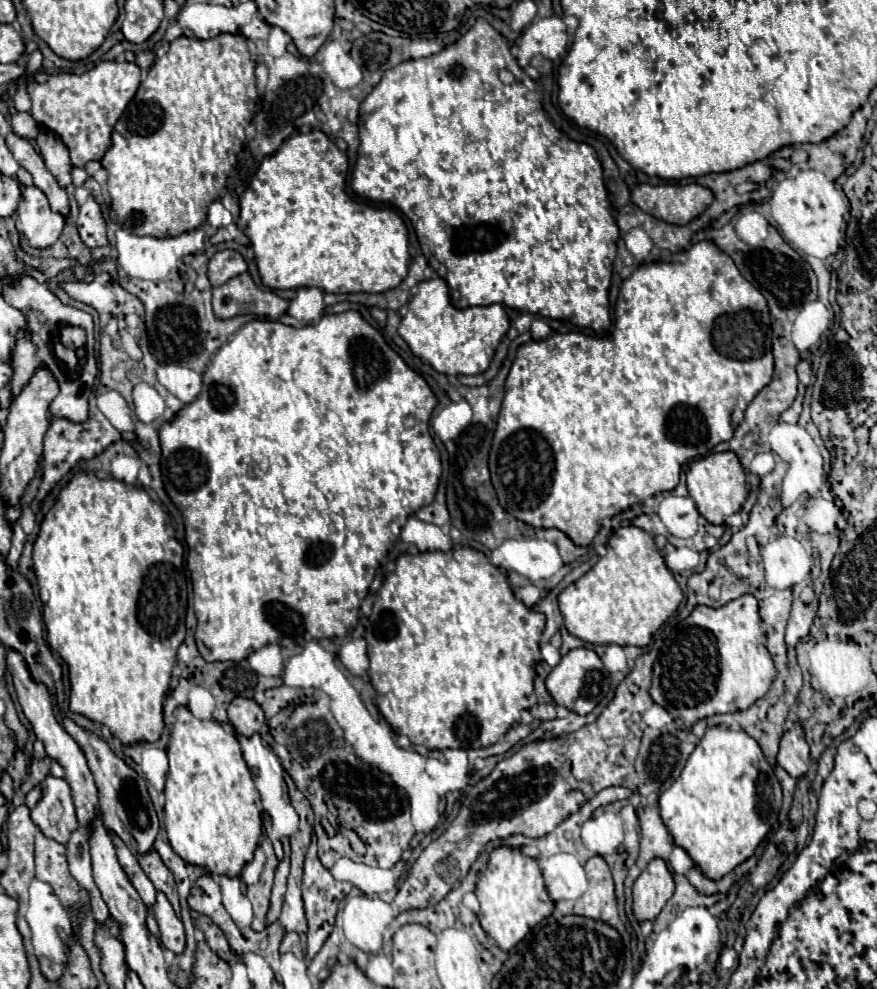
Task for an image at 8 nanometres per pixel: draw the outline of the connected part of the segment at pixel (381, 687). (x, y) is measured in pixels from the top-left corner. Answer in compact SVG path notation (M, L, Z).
M455 545L451 551L435 551L435 553L417 553L417 555L401 555L395 563L395 571L387 575L381 589L375 595L373 613L371 613L371 633L365 635L367 639L367 655L369 655L369 679L375 689L375 705L379 707L381 715L387 719L391 729L397 735L407 735L413 745L423 745L427 749L479 749L497 743L507 729L521 719L521 711L529 709L529 695L533 693L533 679L535 679L535 665L541 659L539 653L539 639L545 627L545 615L525 607L511 591L507 575L493 567L489 559L471 547Z

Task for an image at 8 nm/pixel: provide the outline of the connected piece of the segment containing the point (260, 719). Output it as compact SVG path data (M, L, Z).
M237 697L229 703L227 717L229 717L229 723L237 729L237 733L245 737L251 737L253 733L257 733L265 723L263 709L253 699L245 699L245 697Z

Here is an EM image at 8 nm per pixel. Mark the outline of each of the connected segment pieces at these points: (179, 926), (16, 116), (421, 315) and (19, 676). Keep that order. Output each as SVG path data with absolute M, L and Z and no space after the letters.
M157 891L157 899L153 903L153 915L157 919L161 931L161 943L171 949L173 953L183 953L185 949L185 931L181 919L175 915L169 899L161 891Z
M13 113L11 127L23 139L35 139L39 135L39 125L29 113Z
M441 277L421 281L417 293L407 303L407 313L401 319L399 335L409 349L437 373L443 375L479 375L487 371L499 341L509 329L509 319L503 305L481 305L471 309L455 309L449 301L447 283Z
M9 649L7 655L7 669L11 673L11 679L13 679L13 685L15 685L15 691L17 691L17 699L21 703L21 709L25 713L25 717L29 719L31 723L31 729L35 733L35 737L39 741L43 741L45 745L45 751L51 759L55 759L63 769L65 769L65 781L69 783L69 789L71 789L71 797L73 797L73 805L75 805L75 813L77 813L77 821L79 821L79 829L83 829L85 833L89 833L89 819L93 819L93 815L97 815L99 811L99 801L97 801L97 787L93 783L93 775L87 767L87 761L85 761L85 755L83 751L77 747L75 739L57 723L55 715L53 715L53 709L51 709L51 699L49 699L49 691L43 683L37 683L33 679L33 675L29 675L29 665L25 663L23 655L19 651L13 651Z

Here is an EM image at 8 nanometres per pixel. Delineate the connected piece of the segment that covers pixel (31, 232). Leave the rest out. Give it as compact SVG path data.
M25 187L15 211L15 227L27 245L33 249L51 247L59 239L63 225L65 219L51 211L45 193L37 187Z

